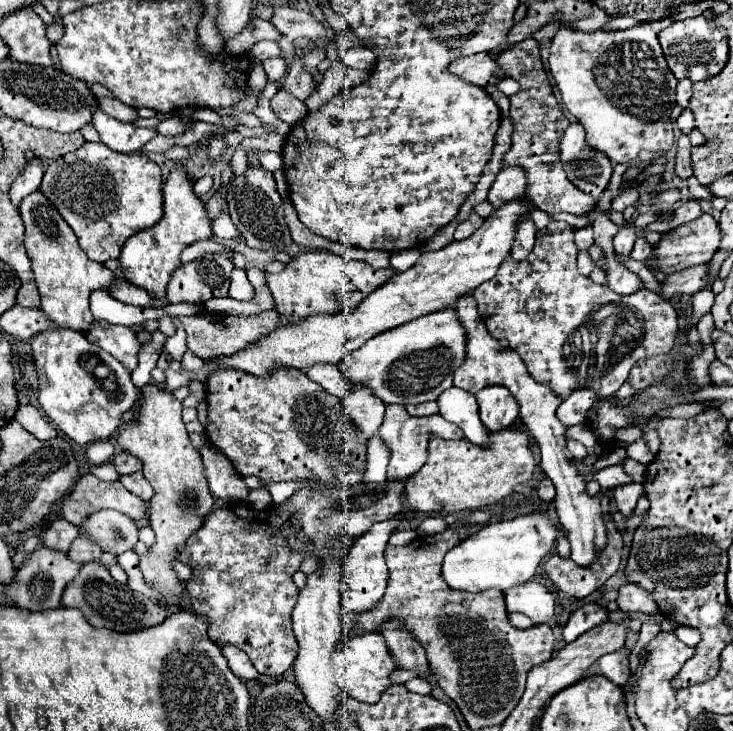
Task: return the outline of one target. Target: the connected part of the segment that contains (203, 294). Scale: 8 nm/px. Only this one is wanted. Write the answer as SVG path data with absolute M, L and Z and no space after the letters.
M230 251L194 259L174 271L166 287L166 297L170 303L204 303L212 297L228 297L232 269L234 265Z

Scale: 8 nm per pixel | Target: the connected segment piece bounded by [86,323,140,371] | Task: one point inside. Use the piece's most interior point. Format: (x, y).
(120, 342)

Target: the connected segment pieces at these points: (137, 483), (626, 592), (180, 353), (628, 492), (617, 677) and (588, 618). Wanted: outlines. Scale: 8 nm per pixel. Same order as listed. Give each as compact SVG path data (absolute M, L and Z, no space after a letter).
M142 471L132 473L132 475L122 475L122 477L120 477L120 483L122 483L130 493L138 495L142 501L150 501L150 497L152 497L152 493L154 493L152 487L150 487L150 483L144 479Z
M626 583L618 589L618 599L616 599L618 607L624 613L630 611L642 611L642 613L654 613L656 611L656 603L652 599L652 595L646 589L640 589L634 583Z
M180 325L178 331L176 331L172 337L166 339L166 343L164 343L164 351L170 353L174 361L182 361L186 349L188 349L188 347L186 347L186 333L184 333L184 327Z
M628 483L628 485L614 487L614 501L616 501L618 511L624 517L632 517L642 493L644 493L644 487L640 483Z
M620 649L616 653L610 653L610 655L604 655L602 659L598 659L598 667L602 671L602 675L606 679L610 679L612 683L616 685L624 685L630 677L630 661L628 661L628 649Z
M588 603L576 611L570 613L566 625L564 625L564 639L570 643L588 629L604 623L608 619L608 611L598 603Z

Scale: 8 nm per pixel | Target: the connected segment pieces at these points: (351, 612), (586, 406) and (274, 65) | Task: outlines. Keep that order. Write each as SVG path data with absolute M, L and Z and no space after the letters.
M394 515L386 521L378 521L354 541L354 547L350 549L350 555L348 555L346 565L344 565L342 581L340 581L340 591L342 591L340 619L342 619L342 629L344 629L342 639L346 639L346 635L354 629L354 615L370 609L370 605L376 605L376 601L380 601L380 597L384 595L386 581L388 581L388 567L386 567L386 561L384 561L384 547L388 543L388 537L398 529L398 525L402 521L404 521L402 515Z
M576 389L568 399L564 399L560 403L560 409L556 415L558 415L560 423L566 427L584 423L594 401L596 401L596 395L590 389Z
M270 59L270 63L262 63L266 75L268 75L268 81L280 81L284 75L286 75L286 69L288 65L286 63L278 63L280 59Z

